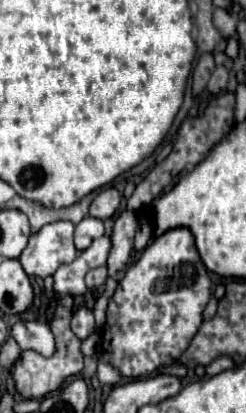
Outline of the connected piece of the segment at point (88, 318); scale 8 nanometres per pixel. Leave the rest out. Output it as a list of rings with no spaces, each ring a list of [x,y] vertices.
[[[84,303],[78,305],[78,311],[72,317],[72,331],[78,339],[86,339],[94,333],[94,315],[90,309],[84,307]]]

